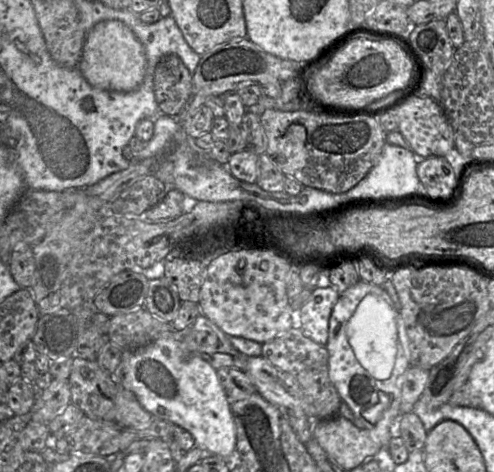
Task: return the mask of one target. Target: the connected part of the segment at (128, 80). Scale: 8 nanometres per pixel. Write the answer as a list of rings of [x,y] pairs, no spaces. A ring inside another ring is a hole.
[[[103,20],[86,34],[78,68],[87,82],[98,89],[129,92],[143,82],[146,56],[143,45],[130,27],[120,20]]]

